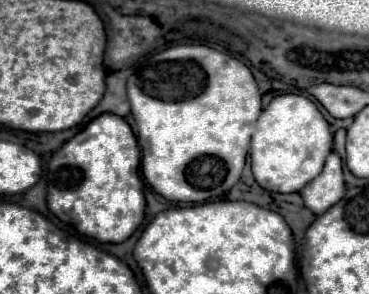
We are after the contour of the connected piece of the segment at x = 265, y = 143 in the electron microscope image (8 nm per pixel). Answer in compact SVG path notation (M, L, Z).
M295 93L280 94L255 123L251 139L251 171L255 181L275 193L297 193L309 179L317 177L327 155L333 151L333 133L317 105Z

